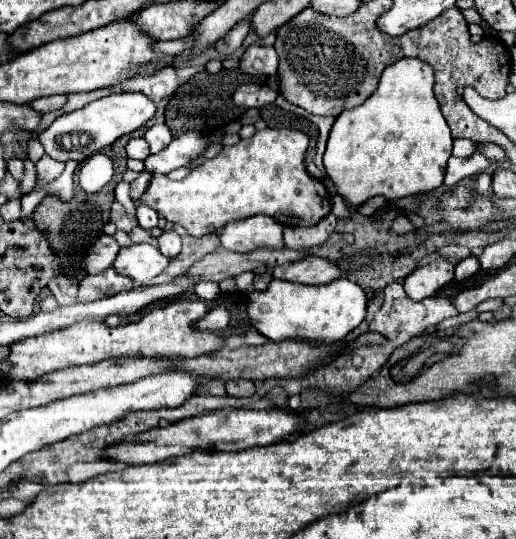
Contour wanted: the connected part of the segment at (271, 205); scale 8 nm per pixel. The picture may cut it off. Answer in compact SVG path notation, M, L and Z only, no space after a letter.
M290 128L256 130L252 138L240 140L234 146L192 168L190 174L176 182L166 174L154 174L140 202L152 206L168 222L180 224L192 236L204 236L226 226L226 222L266 214L284 218L284 226L314 226L330 212L330 196L324 184L308 176L304 154L308 136Z

